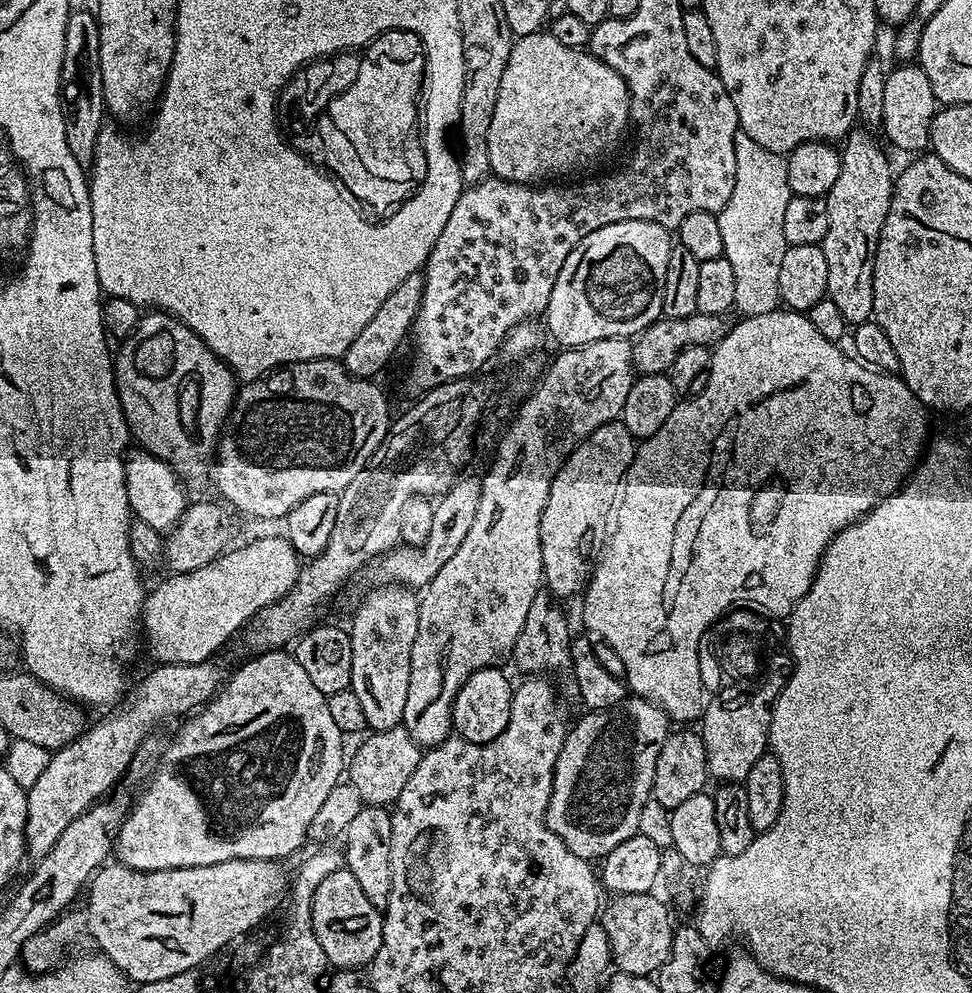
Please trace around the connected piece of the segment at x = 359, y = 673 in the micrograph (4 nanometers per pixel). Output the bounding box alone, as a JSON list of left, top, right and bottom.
[350,583,420,732]

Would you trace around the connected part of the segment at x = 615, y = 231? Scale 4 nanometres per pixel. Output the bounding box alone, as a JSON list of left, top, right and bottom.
[546,220,673,348]

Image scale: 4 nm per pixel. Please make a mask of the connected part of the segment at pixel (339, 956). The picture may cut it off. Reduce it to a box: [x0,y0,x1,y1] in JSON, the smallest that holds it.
[312,866,384,969]

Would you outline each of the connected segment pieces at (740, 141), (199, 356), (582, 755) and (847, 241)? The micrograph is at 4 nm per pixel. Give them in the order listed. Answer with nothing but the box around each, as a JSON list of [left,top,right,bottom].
[[718,131,793,317],[114,310,238,473],[544,695,670,862],[822,130,894,326]]

